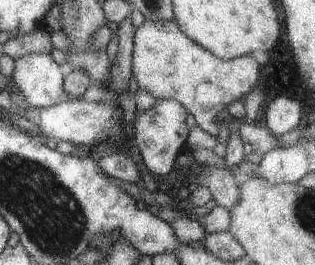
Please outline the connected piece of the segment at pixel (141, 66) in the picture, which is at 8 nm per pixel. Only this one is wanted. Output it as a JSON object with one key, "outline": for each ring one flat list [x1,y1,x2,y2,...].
{"outline":[[146,20,137,29,133,50,134,77,137,86,156,99,174,99,181,102,196,118,202,130,218,137,220,127,214,121,232,102,242,100,258,82,260,70,252,56,238,55,224,60,212,54,205,46,190,38,176,21,152,22]]}

